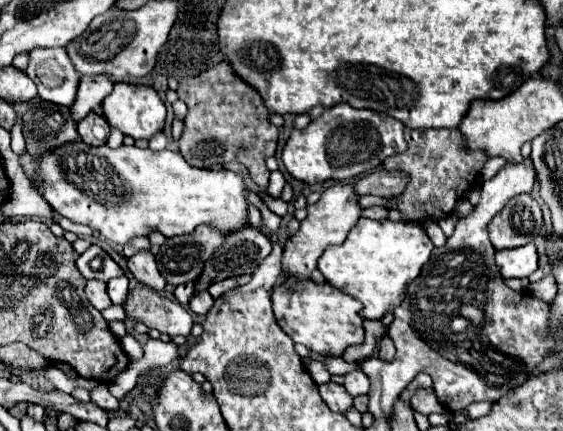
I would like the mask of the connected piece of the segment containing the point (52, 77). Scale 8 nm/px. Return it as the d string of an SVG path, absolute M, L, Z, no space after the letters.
M64 48L30 50L26 74L34 80L42 100L60 106L74 102L80 74L74 70Z

